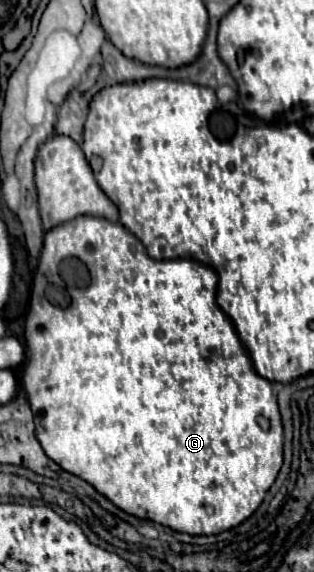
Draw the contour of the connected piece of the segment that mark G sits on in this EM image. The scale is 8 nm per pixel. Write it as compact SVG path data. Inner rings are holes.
M81 215L81 217L75 217L67 223L61 223L61 225L55 225L53 229L49 229L45 233L45 239L43 239L43 247L41 249L41 259L38 260L36 270L34 272L33 287L31 292L31 315L27 317L27 323L25 323L25 341L27 341L27 349L29 349L29 359L27 359L27 365L25 365L25 373L23 373L23 387L27 394L27 399L34 415L35 422L35 435L43 447L43 451L59 465L63 467L65 471L85 479L87 483L91 483L101 495L105 495L109 501L113 501L119 509L131 513L131 515L137 515L141 519L151 519L155 523L161 523L161 525L167 525L171 529L179 529L183 533L189 533L189 535L213 535L213 533L221 533L221 531L227 531L231 527L237 527L239 523L243 523L247 517L251 517L251 513L261 505L265 493L269 491L269 487L273 485L279 469L281 469L281 463L283 463L283 425L281 425L281 415L279 415L279 407L276 396L271 389L271 383L267 379L263 379L261 375L253 373L253 361L245 349L245 345L241 345L241 339L237 337L237 331L233 329L233 321L219 309L219 305L215 303L215 291L217 291L217 273L213 273L213 269L209 267L203 267L201 263L197 261L191 261L191 259L175 259L175 261L157 261L157 259L151 259L147 253L145 253L145 247L141 245L141 241L137 241L137 237L133 237L133 233L129 233L121 223L111 223L103 217L91 217L91 215ZM79 265L87 267L87 273L89 273L89 283L87 285L77 285L79 281ZM259 415L263 415L269 425L263 429L261 423L259 423Z

